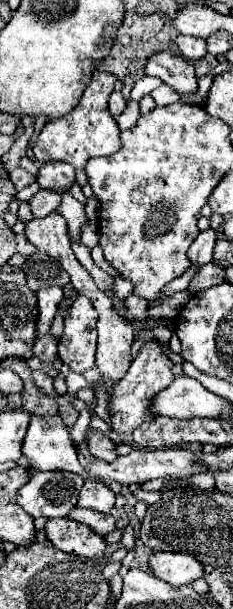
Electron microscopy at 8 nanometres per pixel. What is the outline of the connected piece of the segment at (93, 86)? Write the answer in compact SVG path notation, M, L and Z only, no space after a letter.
M95 71L89 87L85 89L85 93L79 101L79 105L69 115L65 115L61 119L51 119L45 123L43 131L39 133L37 143L33 147L35 159L39 163L63 161L63 163L73 165L75 169L83 169L91 157L111 155L111 153L121 149L119 127L107 109L107 97L113 91L113 83L115 83L115 77L111 73Z

